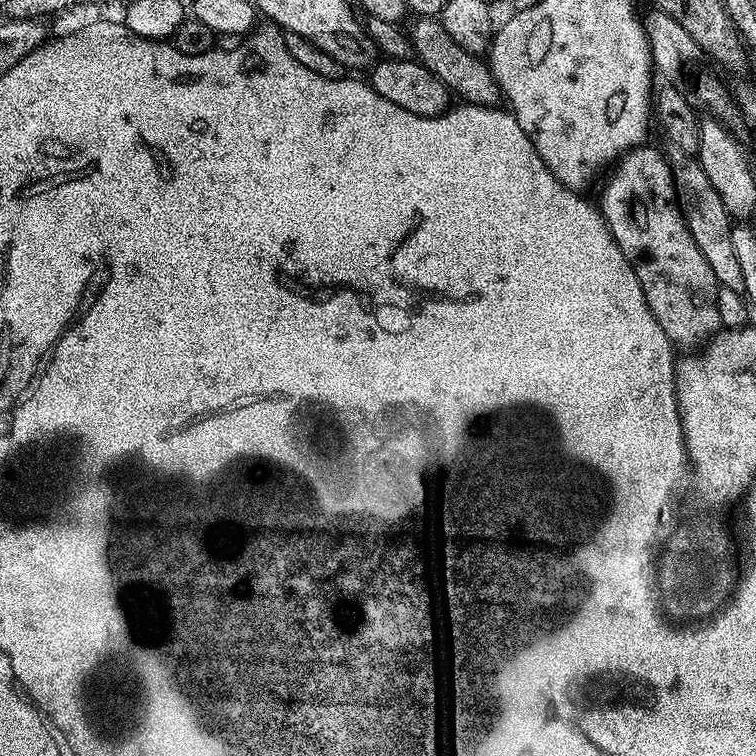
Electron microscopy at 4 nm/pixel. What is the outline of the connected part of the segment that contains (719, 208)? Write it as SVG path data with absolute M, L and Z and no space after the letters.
M675 150L667 153L668 162L672 166L672 181L676 191L676 204L684 216L686 226L690 230L690 238L694 238L694 246L702 250L702 258L714 270L714 278L721 288L729 288L743 293L742 269L734 258L734 249L730 247L730 234L734 221L728 215L726 206L722 206L722 198L718 198L718 190L710 186L710 178L706 178L706 170L702 170L700 161L695 156Z

